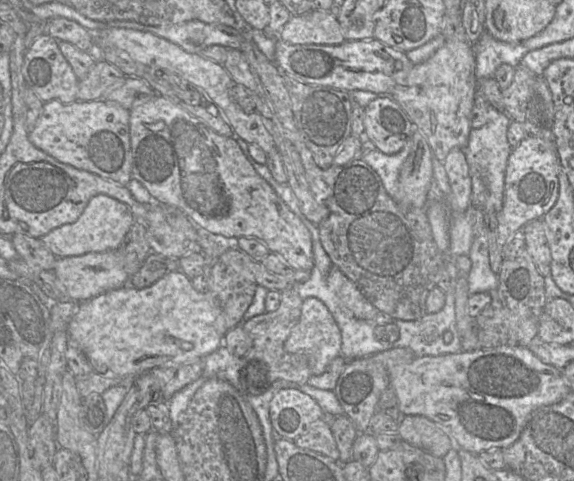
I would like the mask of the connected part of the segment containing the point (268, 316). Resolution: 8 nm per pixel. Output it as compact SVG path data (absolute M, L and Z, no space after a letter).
M287 288L281 293L280 306L276 311L266 311L242 322L242 328L252 339L250 350L240 358L242 367L239 391L244 395L258 396L277 381L307 384L313 376L305 354L290 353L284 348L292 329L300 319L303 301L296 292Z

